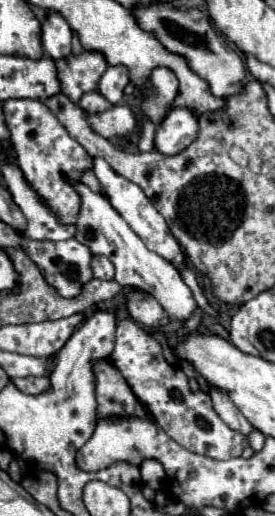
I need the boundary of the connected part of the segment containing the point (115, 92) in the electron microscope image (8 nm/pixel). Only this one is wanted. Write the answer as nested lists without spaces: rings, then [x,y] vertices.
[[[109,66],[99,80],[99,92],[111,102],[117,104],[123,98],[123,88],[129,84],[125,66]]]

